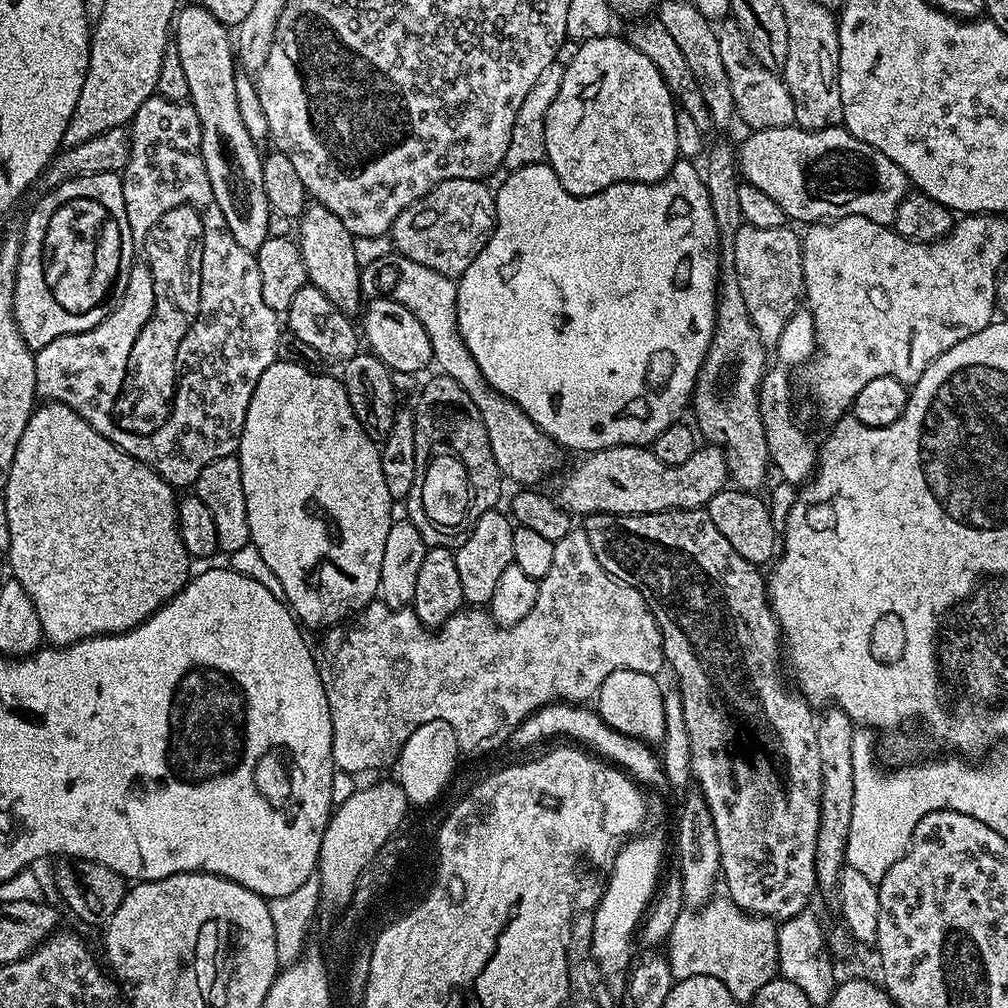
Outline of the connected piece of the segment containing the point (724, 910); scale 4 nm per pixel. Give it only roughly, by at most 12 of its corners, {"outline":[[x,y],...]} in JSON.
{"outline":[[727,896],[678,914],[675,981],[748,1004],[779,973],[778,928]]}

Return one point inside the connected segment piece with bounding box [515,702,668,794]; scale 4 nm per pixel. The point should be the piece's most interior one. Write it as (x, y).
(584, 726)

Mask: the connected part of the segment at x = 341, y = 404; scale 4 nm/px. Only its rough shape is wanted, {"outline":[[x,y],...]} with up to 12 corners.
{"outline":[[277,359],[238,455],[301,625],[380,591],[394,501],[343,383]]}

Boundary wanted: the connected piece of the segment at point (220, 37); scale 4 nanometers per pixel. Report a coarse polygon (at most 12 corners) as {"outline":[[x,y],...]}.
{"outline":[[181,7],[174,45],[203,161],[238,246],[271,235],[229,29]]}

